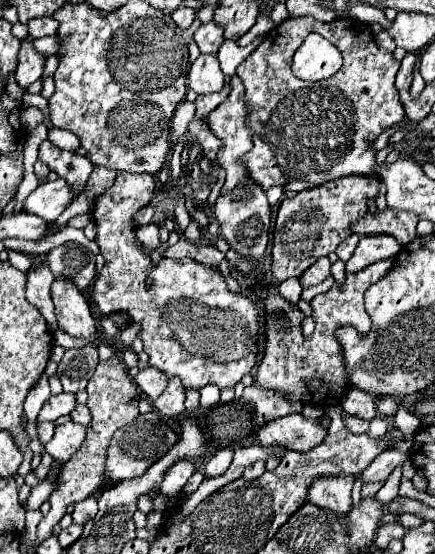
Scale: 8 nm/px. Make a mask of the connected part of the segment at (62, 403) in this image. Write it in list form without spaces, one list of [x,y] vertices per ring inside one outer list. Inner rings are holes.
[[[57,394],[57,396],[51,396],[45,406],[41,408],[39,412],[39,422],[55,422],[59,416],[67,416],[71,414],[71,410],[77,406],[77,400],[75,400],[75,394]]]

